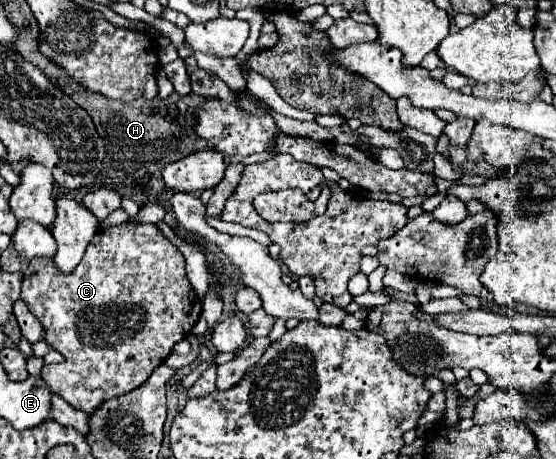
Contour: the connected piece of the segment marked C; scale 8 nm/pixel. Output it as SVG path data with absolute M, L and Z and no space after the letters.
M127 221L127 223L121 223L121 225L115 225L115 227L107 227L103 231L97 231L97 235L93 237L93 241L89 243L81 263L75 267L75 271L71 271L71 275L61 275L61 271L55 267L55 261L53 259L31 259L25 273L23 273L23 289L21 289L21 299L25 301L27 309L31 313L35 313L35 317L39 319L39 323L43 325L43 341L53 349L53 351L59 351L65 361L63 363L57 363L57 365L47 365L43 367L41 371L41 377L43 381L51 387L51 393L59 395L61 399L65 399L69 405L77 407L77 409L83 409L87 413L91 411L97 411L99 405L107 399L113 399L113 397L119 397L119 395L125 395L133 389L137 389L139 385L145 383L145 379L149 379L151 371L155 367L159 367L167 355L173 351L173 345L179 343L181 339L189 337L191 335L191 329L193 325L197 323L199 315L201 315L201 301L199 297L195 295L187 275L185 275L185 257L163 237L163 233L157 229L157 225L153 223L133 223L133 221Z

